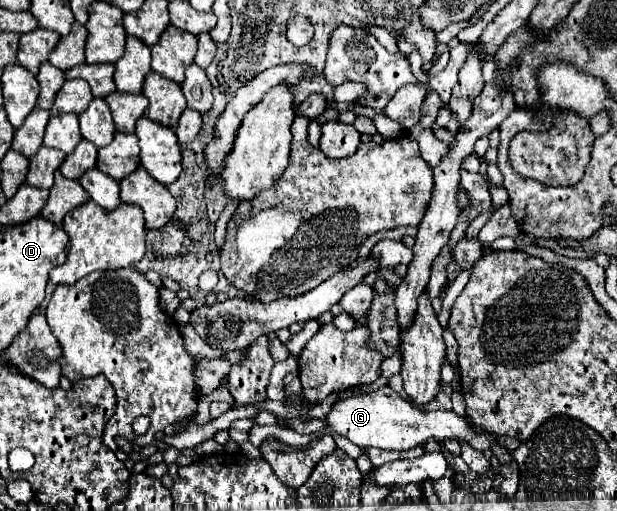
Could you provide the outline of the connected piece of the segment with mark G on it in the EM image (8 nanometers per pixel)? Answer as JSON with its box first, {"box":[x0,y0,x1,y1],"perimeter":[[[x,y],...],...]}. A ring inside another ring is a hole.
{"box":[327,386,495,452],"perimeter":[[[381,386],[379,390],[375,390],[371,394],[359,394],[359,396],[349,396],[349,398],[339,400],[333,406],[333,410],[327,414],[327,422],[329,422],[331,430],[349,438],[359,448],[377,446],[383,450],[409,450],[409,448],[415,448],[415,446],[421,446],[423,442],[427,442],[427,438],[435,438],[437,442],[447,440],[447,438],[467,440],[473,448],[477,448],[481,452],[495,446],[493,436],[475,434],[469,428],[469,422],[465,418],[457,416],[455,412],[451,412],[451,410],[437,410],[437,412],[417,410],[409,400],[401,398],[389,386]]]}

